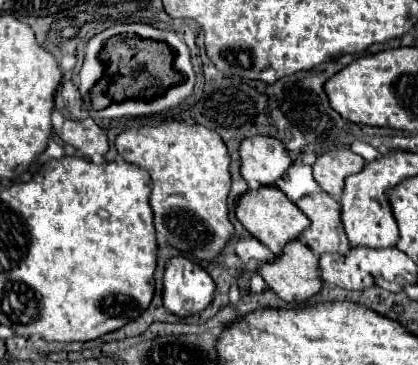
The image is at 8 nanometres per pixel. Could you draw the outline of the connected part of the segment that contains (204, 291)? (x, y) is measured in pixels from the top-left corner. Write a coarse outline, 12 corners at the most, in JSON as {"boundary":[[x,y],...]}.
{"boundary":[[189,258],[167,264],[163,304],[175,316],[205,310],[213,278]]}

